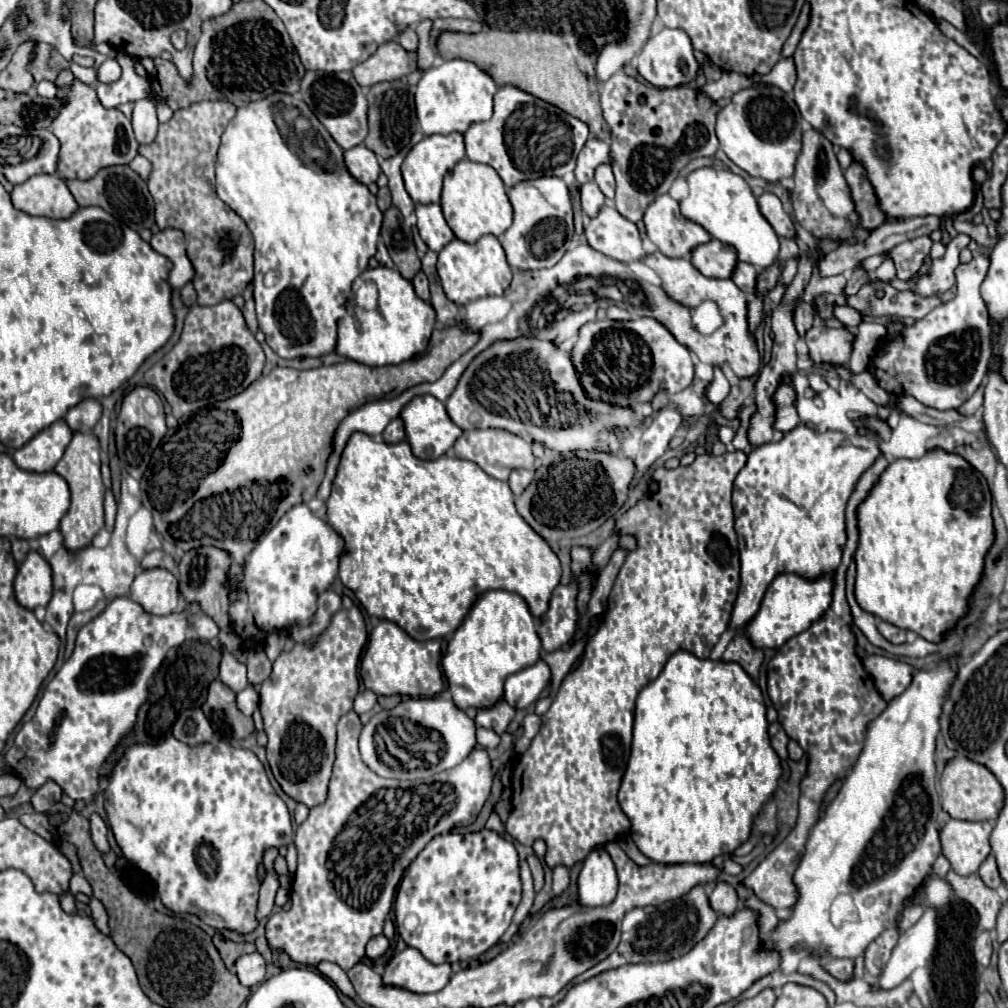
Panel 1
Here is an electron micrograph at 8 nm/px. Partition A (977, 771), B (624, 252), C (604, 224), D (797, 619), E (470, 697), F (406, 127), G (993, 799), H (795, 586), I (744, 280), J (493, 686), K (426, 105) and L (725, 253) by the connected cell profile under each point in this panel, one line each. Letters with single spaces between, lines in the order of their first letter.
A G
B C
D H
E J
F
I
K
L

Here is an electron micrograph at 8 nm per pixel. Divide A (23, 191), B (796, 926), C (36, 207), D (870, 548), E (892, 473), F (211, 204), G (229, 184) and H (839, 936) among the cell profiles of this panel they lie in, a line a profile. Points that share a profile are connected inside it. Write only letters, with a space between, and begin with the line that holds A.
A C
B H
D E
F
G

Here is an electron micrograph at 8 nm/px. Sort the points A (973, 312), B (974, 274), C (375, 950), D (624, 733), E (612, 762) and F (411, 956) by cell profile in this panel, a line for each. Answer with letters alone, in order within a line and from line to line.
A B
C
D E
F

